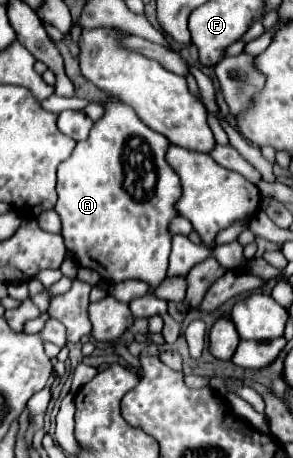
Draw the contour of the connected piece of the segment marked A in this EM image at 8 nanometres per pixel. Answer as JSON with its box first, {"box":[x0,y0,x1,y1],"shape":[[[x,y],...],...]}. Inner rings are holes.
{"box":[55,97,181,289],"shape":[[[109,97],[107,101],[103,101],[103,115],[101,115],[101,119],[97,119],[97,121],[93,123],[91,133],[89,133],[89,139],[77,143],[77,147],[75,147],[73,153],[71,153],[71,157],[69,157],[67,161],[63,161],[63,163],[59,165],[59,169],[57,169],[57,193],[59,193],[59,199],[57,199],[55,211],[59,213],[61,223],[63,223],[61,235],[63,235],[63,239],[65,239],[65,247],[75,255],[79,267],[95,269],[103,279],[113,281],[113,283],[119,283],[119,281],[125,281],[125,279],[141,279],[141,281],[147,281],[147,283],[151,285],[151,289],[155,289],[155,287],[165,279],[165,273],[167,273],[167,259],[169,259],[169,251],[171,251],[171,235],[167,233],[167,225],[169,225],[169,221],[175,217],[173,205],[175,205],[175,201],[177,201],[179,195],[181,195],[179,177],[177,177],[175,171],[165,163],[167,147],[169,147],[167,137],[163,137],[161,133],[149,129],[149,127],[135,115],[135,111],[133,111],[129,105],[125,105],[123,101],[119,101],[119,99],[115,99],[115,97]]]}

